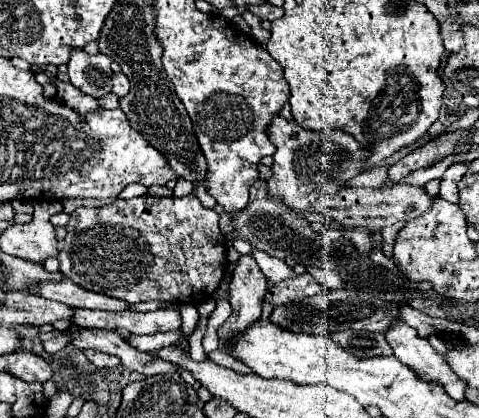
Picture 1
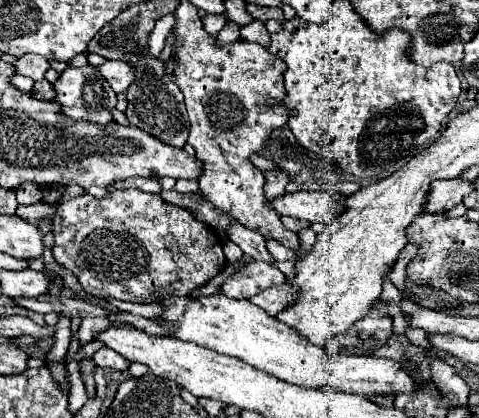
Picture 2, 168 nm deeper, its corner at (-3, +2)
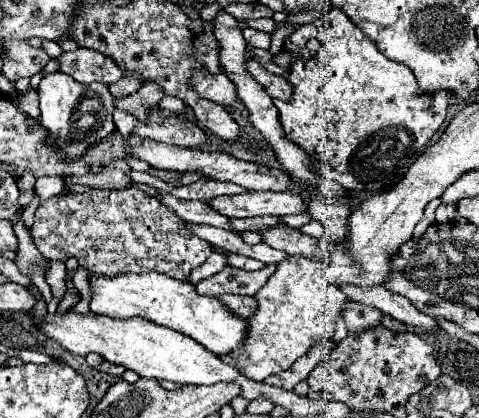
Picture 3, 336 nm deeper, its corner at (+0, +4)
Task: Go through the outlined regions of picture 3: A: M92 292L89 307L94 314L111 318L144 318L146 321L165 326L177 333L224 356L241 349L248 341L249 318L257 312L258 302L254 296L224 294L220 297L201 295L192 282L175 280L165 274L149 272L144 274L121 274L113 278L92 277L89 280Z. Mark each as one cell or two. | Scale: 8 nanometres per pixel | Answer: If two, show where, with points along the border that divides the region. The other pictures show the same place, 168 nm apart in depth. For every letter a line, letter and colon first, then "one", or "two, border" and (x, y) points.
A: two, border (220, 297), (235, 313), (248, 318)

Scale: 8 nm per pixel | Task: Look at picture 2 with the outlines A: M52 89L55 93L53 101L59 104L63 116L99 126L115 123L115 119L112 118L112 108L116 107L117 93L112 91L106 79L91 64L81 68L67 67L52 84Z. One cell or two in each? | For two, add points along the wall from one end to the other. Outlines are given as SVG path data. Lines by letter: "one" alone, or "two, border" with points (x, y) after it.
A: one

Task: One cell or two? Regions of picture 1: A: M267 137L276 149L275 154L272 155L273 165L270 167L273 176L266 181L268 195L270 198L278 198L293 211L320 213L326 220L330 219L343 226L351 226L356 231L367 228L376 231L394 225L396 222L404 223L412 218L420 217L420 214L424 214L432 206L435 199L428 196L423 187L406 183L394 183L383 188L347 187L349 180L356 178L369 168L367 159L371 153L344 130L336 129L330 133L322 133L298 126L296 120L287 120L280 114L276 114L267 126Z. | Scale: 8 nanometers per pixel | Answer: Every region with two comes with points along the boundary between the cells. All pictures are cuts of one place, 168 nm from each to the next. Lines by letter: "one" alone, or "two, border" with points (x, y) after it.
A: two, border (347, 187), (343, 187), (333, 194), (322, 195), (312, 205), (316, 212)

